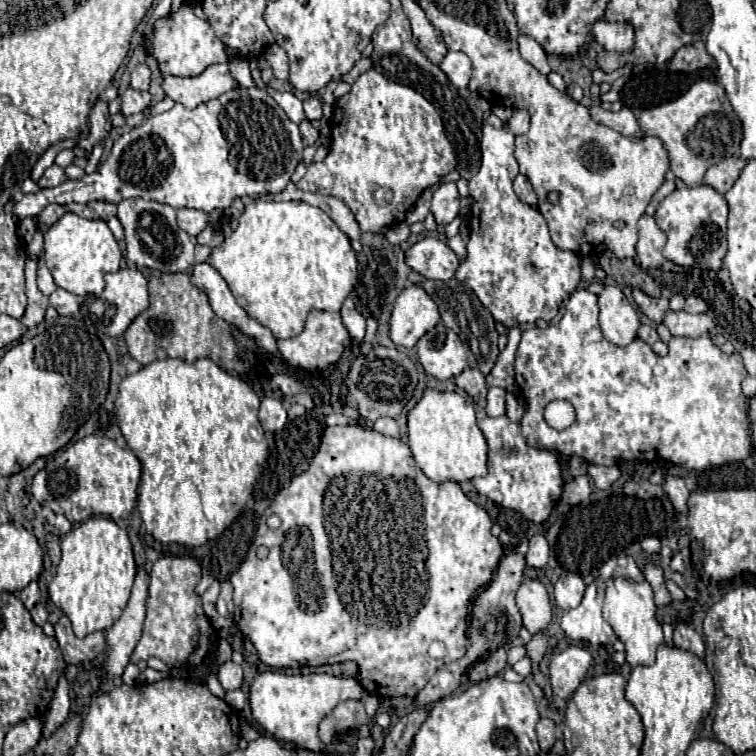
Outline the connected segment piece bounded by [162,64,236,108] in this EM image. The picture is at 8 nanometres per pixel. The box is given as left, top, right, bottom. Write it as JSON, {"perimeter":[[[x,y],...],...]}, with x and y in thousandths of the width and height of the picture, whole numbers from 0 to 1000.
{"perimeter":[[[280,85],[259,103],[241,101],[217,101],[214,116],[222,130],[243,138],[246,143],[259,143],[262,138],[288,130],[291,124],[312,114],[310,103],[302,95],[302,85]]]}

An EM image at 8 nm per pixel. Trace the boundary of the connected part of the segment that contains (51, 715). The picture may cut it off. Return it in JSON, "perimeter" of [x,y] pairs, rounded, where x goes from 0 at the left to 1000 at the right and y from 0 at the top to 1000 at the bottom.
{"perimeter":[[[79,892],[79,899],[77,899],[77,907],[71,913],[71,926],[66,929],[66,937],[61,942],[61,958],[58,958],[58,968],[56,974],[66,974],[66,968],[71,968],[79,958],[87,955],[90,944],[93,944],[93,921],[90,921],[93,910],[90,910],[90,902],[87,902],[87,894]]]}

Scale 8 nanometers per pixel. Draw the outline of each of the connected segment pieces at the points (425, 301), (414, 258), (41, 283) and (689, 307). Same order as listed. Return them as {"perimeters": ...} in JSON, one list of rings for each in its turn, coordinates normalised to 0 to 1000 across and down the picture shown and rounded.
{"perimeters":[[[[556,378],[534,381],[519,407],[513,447],[524,458],[545,460],[566,437],[579,429],[579,423],[582,418],[577,402]]],[[[563,312],[537,331],[537,349],[561,368],[595,370],[603,362],[608,344],[587,317]]],[[[56,341],[50,344],[50,381],[53,381],[53,386],[56,386],[58,392],[66,392],[66,389],[77,381],[77,378],[71,376],[71,368],[69,368],[66,357],[61,354],[61,349],[58,349]]],[[[910,392],[905,410],[913,413],[913,415],[923,415],[923,413],[934,413],[937,405],[934,405],[934,399],[931,399],[929,394],[923,394],[923,392]]]]}

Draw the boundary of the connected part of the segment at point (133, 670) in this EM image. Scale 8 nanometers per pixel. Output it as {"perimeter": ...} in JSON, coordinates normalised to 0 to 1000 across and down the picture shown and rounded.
{"perimeter":[[[171,877],[163,892],[161,892],[161,899],[165,905],[168,905],[169,907],[177,907],[177,905],[180,905],[181,902],[181,897],[185,892],[185,886],[183,884],[183,881],[177,877]]]}

